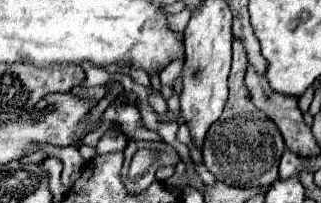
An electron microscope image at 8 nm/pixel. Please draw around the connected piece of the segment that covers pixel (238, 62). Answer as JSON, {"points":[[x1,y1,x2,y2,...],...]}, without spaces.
{"points":[[233,43,229,99,219,121,215,121,207,131,207,139,203,145,203,163,217,179,223,179,227,185,233,185,233,187,271,185,279,179,277,169,279,169,279,159,285,151,285,143,275,123,251,103,247,95,247,87,243,83,245,69,247,69,247,57,245,57,243,45]]}

